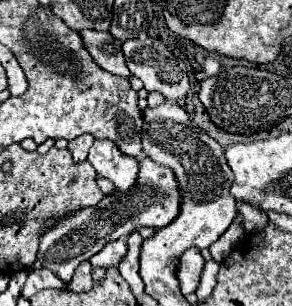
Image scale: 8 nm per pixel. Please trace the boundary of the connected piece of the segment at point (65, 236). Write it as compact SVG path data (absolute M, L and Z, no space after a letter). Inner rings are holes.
M141 157L137 183L129 191L113 191L105 195L101 203L97 203L97 207L83 207L73 215L65 215L65 219L55 221L53 227L49 227L45 235L41 235L37 251L39 260L29 268L29 272L38 271L43 265L45 269L53 271L59 279L69 283L79 263L91 259L107 243L131 235L139 227L155 227L155 229L167 227L179 215L179 209L181 209L181 195L173 171L165 165L153 163L149 157Z

